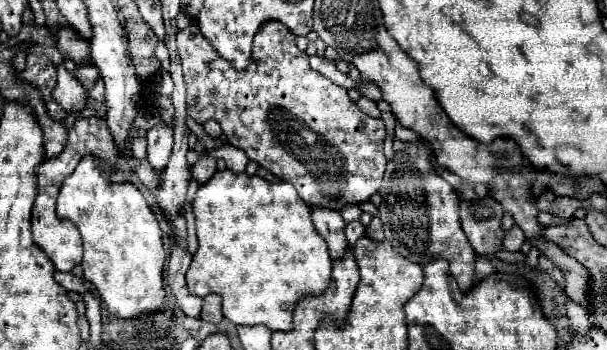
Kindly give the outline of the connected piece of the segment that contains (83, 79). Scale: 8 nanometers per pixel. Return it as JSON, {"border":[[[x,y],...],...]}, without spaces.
{"border":[[[80,64],[80,66],[76,68],[76,78],[80,80],[80,84],[82,84],[86,90],[92,90],[92,88],[94,88],[94,82],[96,82],[96,78],[98,78],[96,66]]]}

